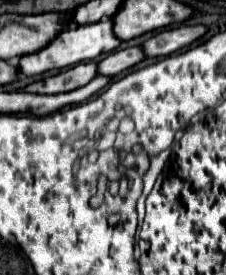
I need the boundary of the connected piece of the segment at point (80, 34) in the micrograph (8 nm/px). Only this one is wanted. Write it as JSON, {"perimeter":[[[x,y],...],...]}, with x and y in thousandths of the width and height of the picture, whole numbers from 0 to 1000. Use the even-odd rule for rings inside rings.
{"perimeter":[[[451,73],[451,80],[416,80],[416,87],[363,87],[363,95],[319,95],[301,102],[283,124],[265,124],[230,160],[212,160],[212,175],[159,189],[159,196],[124,196],[106,211],[80,218],[88,262],[115,276],[168,276],[186,262],[239,255],[239,247],[301,247],[327,240],[345,225],[381,225],[381,218],[416,218],[442,196],[478,196],[496,182],[513,182],[531,167],[531,138],[513,138],[513,124],[496,116],[496,73]]]}

